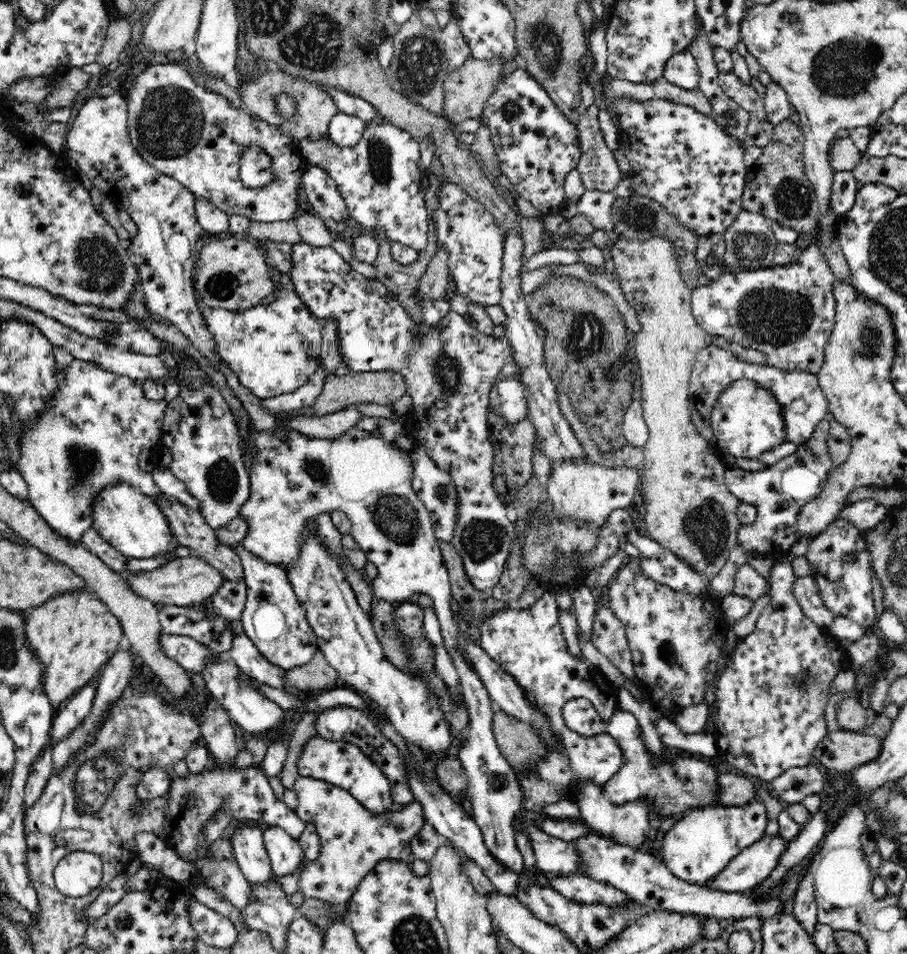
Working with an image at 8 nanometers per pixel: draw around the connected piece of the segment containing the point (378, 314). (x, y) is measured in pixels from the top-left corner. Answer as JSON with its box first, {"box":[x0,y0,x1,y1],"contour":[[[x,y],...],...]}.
{"box":[286,242,516,591],"contour":[[[294,242],[291,246],[291,269],[288,270],[286,274],[287,283],[293,285],[295,293],[304,301],[304,304],[308,307],[308,310],[323,323],[324,320],[328,318],[334,318],[336,321],[337,331],[338,331],[338,342],[340,345],[340,352],[345,362],[352,373],[361,372],[380,372],[385,370],[390,370],[402,374],[404,381],[406,381],[406,390],[412,396],[412,402],[414,403],[414,409],[416,416],[412,416],[414,420],[414,426],[416,430],[424,430],[424,432],[412,432],[409,437],[414,441],[414,445],[417,448],[424,450],[433,462],[440,466],[440,469],[444,469],[446,472],[450,473],[450,477],[453,478],[453,482],[456,484],[456,489],[458,492],[459,503],[458,503],[458,520],[456,520],[456,526],[454,528],[453,539],[451,540],[452,545],[454,545],[455,550],[460,554],[463,559],[465,573],[467,574],[468,580],[471,585],[478,590],[484,591],[485,589],[490,589],[498,584],[499,578],[502,572],[504,572],[504,566],[508,562],[508,556],[510,556],[510,548],[516,538],[515,523],[512,523],[508,516],[506,515],[507,503],[502,502],[502,499],[498,497],[496,491],[494,491],[494,482],[492,481],[492,466],[494,466],[494,446],[492,445],[492,440],[490,439],[490,432],[488,431],[488,423],[486,423],[487,418],[487,408],[490,405],[490,390],[495,384],[495,378],[500,372],[500,369],[506,364],[507,360],[511,358],[511,346],[508,339],[503,337],[494,337],[494,335],[485,335],[479,333],[476,328],[469,325],[469,322],[464,317],[455,311],[450,310],[444,320],[436,326],[429,326],[427,322],[422,320],[422,322],[415,322],[413,318],[406,312],[406,309],[401,305],[401,298],[396,294],[393,294],[387,289],[387,286],[380,282],[376,278],[366,278],[364,275],[354,271],[348,263],[346,263],[340,254],[334,251],[333,247],[316,247],[310,246],[310,244],[302,242]]]}

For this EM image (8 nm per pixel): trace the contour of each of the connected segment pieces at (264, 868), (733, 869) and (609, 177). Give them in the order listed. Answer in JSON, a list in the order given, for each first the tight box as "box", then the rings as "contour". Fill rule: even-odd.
[{"box":[230,825,279,884],"contour":[[[238,825],[234,829],[234,834],[230,837],[233,850],[233,858],[238,863],[240,870],[244,873],[244,876],[250,883],[266,884],[266,883],[279,883],[278,877],[272,880],[272,869],[270,857],[268,856],[263,832],[260,828],[254,828],[250,826]]]},{"box":[705,833,787,893],"contour":[[[779,833],[775,836],[765,834],[764,838],[732,857],[726,868],[713,881],[707,882],[705,887],[738,893],[755,889],[775,869],[787,842]]]},{"box":[577,103,624,192],"contour":[[[594,103],[587,109],[582,108],[580,120],[577,122],[577,129],[580,139],[580,158],[577,164],[577,170],[581,174],[583,185],[588,190],[610,192],[618,186],[618,182],[624,178],[613,151],[608,148],[604,135],[602,134],[598,115],[601,103]]]}]

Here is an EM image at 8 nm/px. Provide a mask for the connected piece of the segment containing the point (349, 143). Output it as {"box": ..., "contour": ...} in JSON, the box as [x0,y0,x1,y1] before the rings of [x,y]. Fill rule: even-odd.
{"box":[326,112,364,147],"contour":[[[339,112],[332,117],[326,136],[339,147],[353,147],[363,137],[364,129],[364,120]]]}

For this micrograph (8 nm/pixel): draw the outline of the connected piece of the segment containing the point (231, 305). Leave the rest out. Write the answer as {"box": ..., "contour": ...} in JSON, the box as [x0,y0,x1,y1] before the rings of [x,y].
{"box":[193,234,274,311],"contour":[[[226,234],[199,248],[193,270],[196,294],[210,308],[242,311],[271,299],[274,283],[268,275],[268,266],[256,241]]]}

